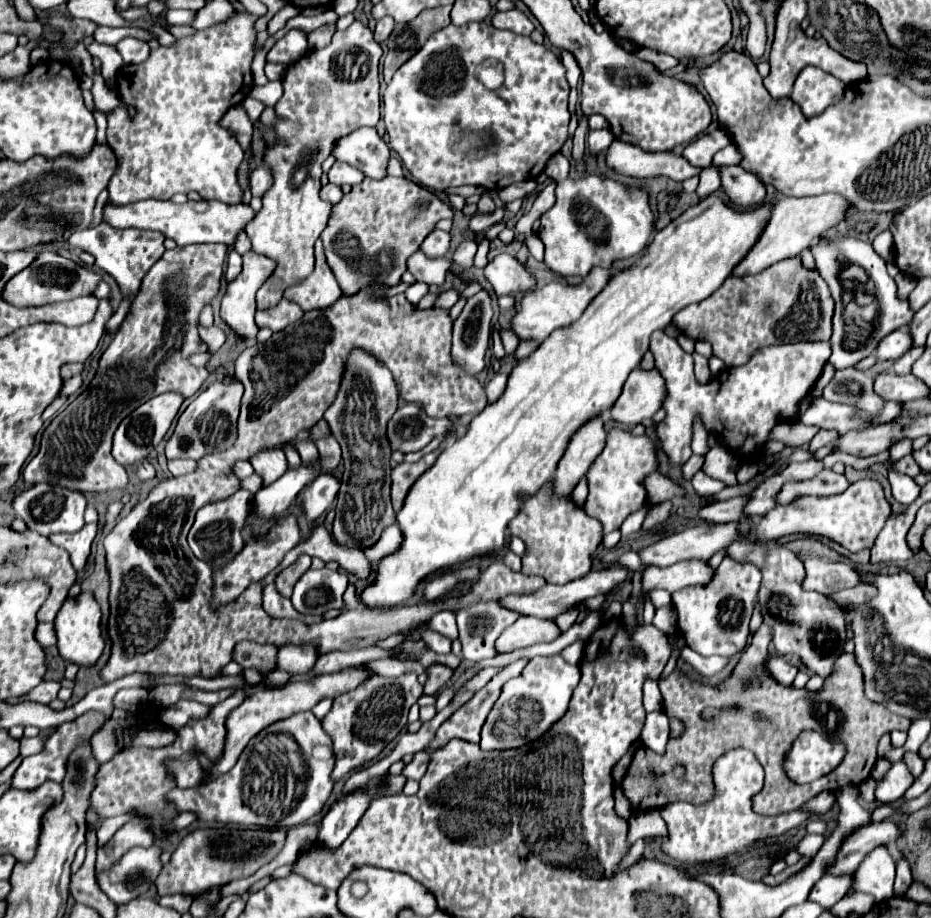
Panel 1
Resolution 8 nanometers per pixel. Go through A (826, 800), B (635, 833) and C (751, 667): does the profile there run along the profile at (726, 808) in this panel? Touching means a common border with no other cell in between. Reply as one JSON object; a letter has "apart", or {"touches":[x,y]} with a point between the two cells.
{"A":{"touches":[808,810]},"B":{"touches":[665,825]},"C":{"touches":[710,777]}}

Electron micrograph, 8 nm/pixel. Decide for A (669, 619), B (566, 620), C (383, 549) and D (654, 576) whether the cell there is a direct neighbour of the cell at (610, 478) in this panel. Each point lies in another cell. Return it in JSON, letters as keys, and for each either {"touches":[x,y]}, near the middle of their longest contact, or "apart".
{"A":"apart","B":"apart","C":"apart","D":"apart"}

